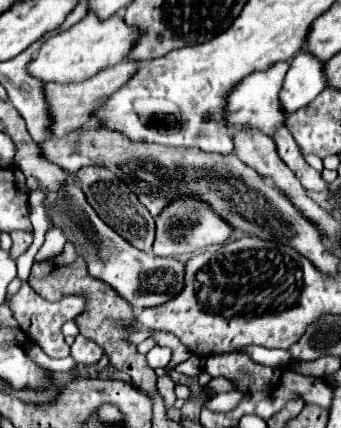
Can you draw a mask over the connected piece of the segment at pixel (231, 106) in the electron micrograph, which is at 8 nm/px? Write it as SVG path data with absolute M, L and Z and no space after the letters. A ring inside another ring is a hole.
M273 63L269 69L247 75L229 91L227 103L223 107L223 119L231 133L237 133L243 129L257 129L257 131L273 137L273 133L285 125L287 113L279 103L279 91L283 87L287 69L289 69L289 63Z

